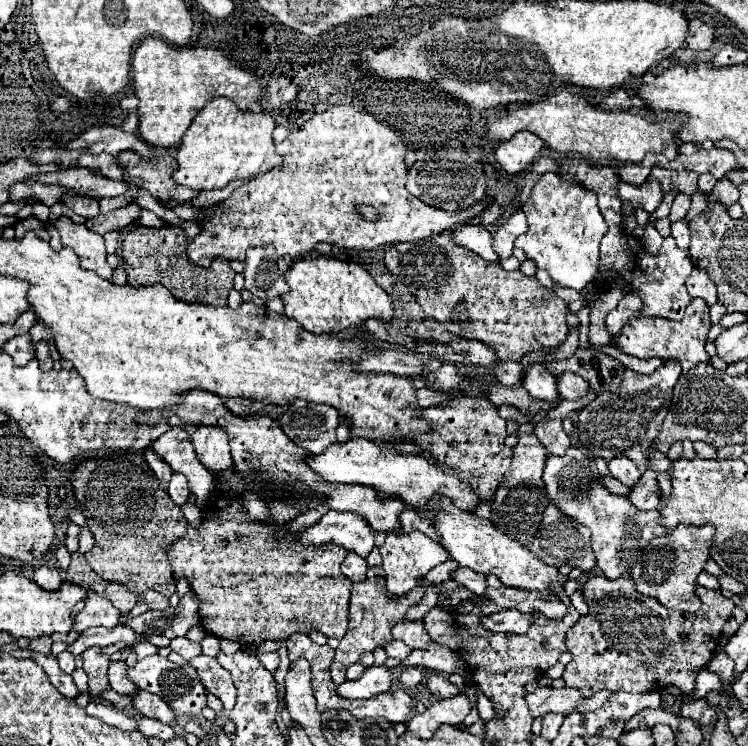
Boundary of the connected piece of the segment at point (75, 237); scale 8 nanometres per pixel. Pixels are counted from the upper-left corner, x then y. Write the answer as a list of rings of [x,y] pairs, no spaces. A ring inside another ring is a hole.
[[[66,216],[56,220],[56,228],[62,236],[62,246],[68,246],[78,254],[82,268],[94,270],[98,276],[102,276],[106,280],[112,280],[114,270],[106,262],[106,248],[104,248],[104,238],[102,236],[88,230],[86,226],[74,224]]]

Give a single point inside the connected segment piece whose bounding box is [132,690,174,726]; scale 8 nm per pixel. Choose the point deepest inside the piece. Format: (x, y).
(152, 706)

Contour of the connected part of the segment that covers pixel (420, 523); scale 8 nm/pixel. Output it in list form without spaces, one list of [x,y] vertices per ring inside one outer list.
[[[406,508],[406,510],[402,512],[402,516],[400,516],[400,530],[398,530],[398,532],[400,532],[400,534],[408,534],[408,532],[412,532],[412,530],[420,530],[420,532],[424,532],[426,536],[438,540],[438,534],[436,534],[434,526],[430,524],[430,520],[424,518],[424,516],[420,516],[418,512]]]

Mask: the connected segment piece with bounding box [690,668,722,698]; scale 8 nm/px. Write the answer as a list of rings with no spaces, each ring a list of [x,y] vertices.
[[[700,668],[698,676],[696,676],[696,688],[694,688],[694,692],[690,696],[704,698],[710,690],[718,690],[720,692],[722,690],[722,682],[714,672],[708,672],[706,668]]]

